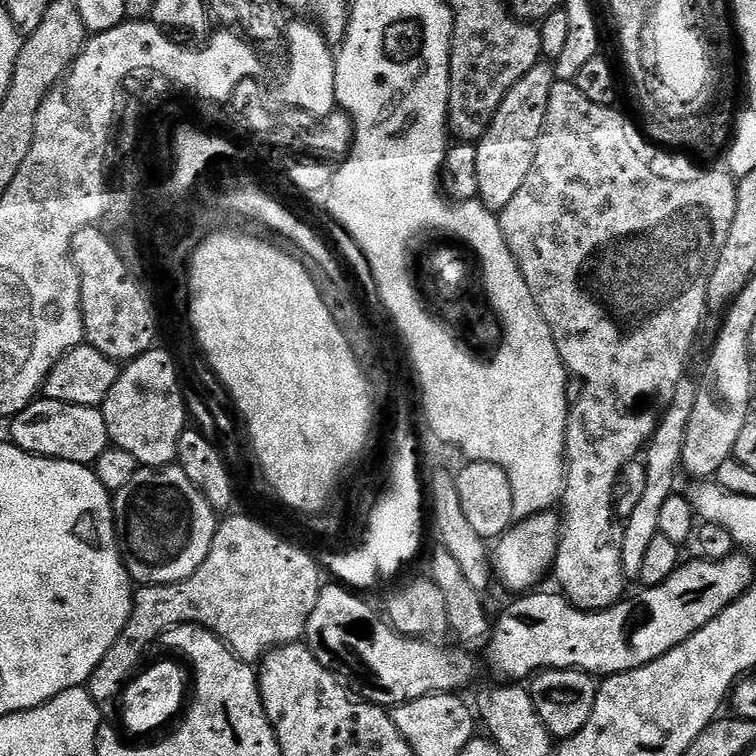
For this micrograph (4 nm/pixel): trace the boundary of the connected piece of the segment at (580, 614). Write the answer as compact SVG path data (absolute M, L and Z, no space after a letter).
M733 554L721 560L689 559L689 564L688 561L681 563L676 572L666 578L666 582L653 588L644 588L637 596L629 595L602 612L584 612L575 608L563 594L555 591L536 590L521 595L513 599L516 601L500 617L495 617L491 635L486 641L488 664L493 674L501 676L500 680L504 682L524 682L550 668L574 668L603 678L646 666L662 658L662 654L674 650L674 646L686 642L686 638L693 636L699 628L706 626L706 622L713 620L719 612L726 610L726 606L737 600L754 583L752 560L753 557L748 554Z

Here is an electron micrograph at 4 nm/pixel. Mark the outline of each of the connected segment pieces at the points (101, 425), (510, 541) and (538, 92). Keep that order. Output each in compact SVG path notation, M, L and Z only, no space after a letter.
M37 398L18 415L11 417L11 443L32 456L65 460L75 464L95 465L96 459L110 447L104 413L99 407L67 404L61 400Z
M555 511L539 512L512 527L495 541L490 552L490 563L495 579L512 594L524 594L535 589L544 575L553 571L560 541L560 516Z
M541 62L526 70L526 74L510 86L510 94L502 98L502 106L498 106L486 134L476 144L476 195L490 211L498 214L503 210L506 202L518 194L530 166L534 166L542 122L546 122L546 106L550 106L550 90L554 90L556 83L556 70L551 63Z

